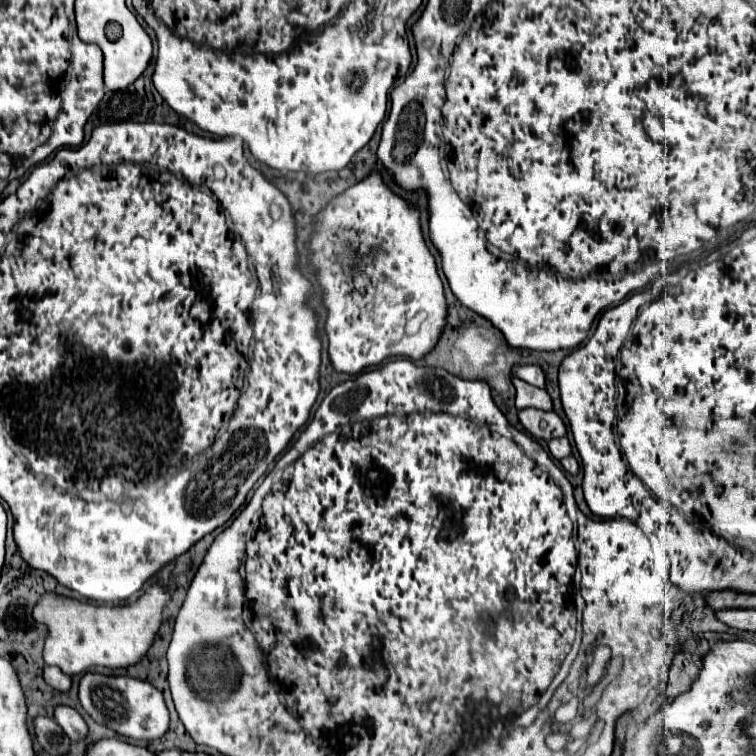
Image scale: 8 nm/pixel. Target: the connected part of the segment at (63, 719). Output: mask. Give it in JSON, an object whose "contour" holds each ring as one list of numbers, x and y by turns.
{"contour":[[58,705,54,715,56,715,56,723,64,729,64,733,72,741,82,741,88,735,88,725,86,725,86,721,80,717,80,713,76,709]]}

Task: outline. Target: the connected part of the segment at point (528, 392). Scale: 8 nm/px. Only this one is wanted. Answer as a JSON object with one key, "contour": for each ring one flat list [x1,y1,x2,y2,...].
{"contour":[[512,379,514,387,516,387,516,409,528,409,528,407,538,407,542,411,552,411,552,399,546,393,546,389,540,387,532,387,526,381,520,379]]}

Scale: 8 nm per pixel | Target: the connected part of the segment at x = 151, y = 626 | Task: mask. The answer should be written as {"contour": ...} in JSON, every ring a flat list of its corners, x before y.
{"contour":[[154,583,128,605,94,605,90,601,76,601,60,597,56,593,46,593,34,605,32,616,35,621,48,627,44,661,46,665,56,665,68,675,86,673,90,667,110,667,122,669,138,665,154,643,158,627,162,623,162,611,168,603,168,587]]}

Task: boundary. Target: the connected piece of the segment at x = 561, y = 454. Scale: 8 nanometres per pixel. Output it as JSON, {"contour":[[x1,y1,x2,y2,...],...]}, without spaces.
{"contour":[[566,437,552,439,552,441,548,443,548,447,550,447,550,453,552,453,552,457,554,457,554,459,564,459,564,457,568,457,568,455,572,453,570,443,568,443,568,439,566,439]]}

